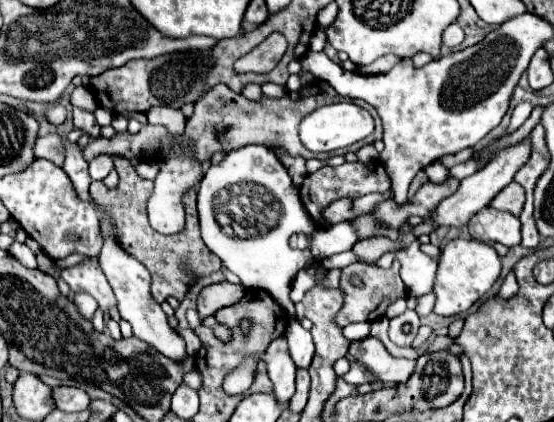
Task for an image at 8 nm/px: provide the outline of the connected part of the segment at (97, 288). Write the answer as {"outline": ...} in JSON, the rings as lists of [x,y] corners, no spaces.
{"outline":[[[83,262],[73,268],[59,268],[57,264],[53,264],[47,272],[51,276],[61,276],[71,286],[73,292],[91,294],[97,300],[103,314],[107,314],[109,308],[117,306],[117,298],[113,296],[113,290],[109,288],[105,274],[95,262]]]}

